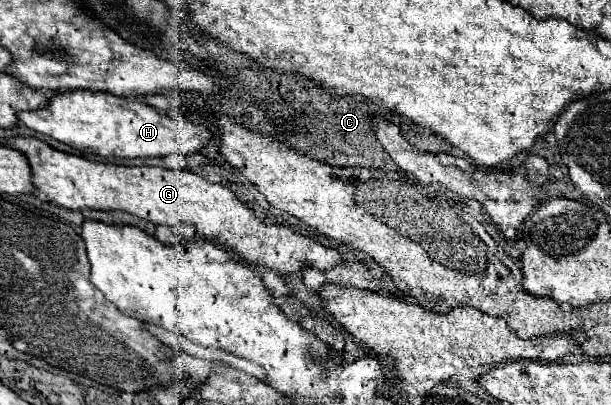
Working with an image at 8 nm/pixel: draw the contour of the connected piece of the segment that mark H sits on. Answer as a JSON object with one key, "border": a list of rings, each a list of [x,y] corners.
{"border":[[[89,90],[57,94],[49,100],[47,108],[21,112],[19,120],[27,128],[69,144],[79,152],[89,152],[103,158],[163,158],[169,154],[179,154],[179,144],[183,144],[183,156],[191,156],[203,150],[209,138],[209,130],[203,124],[193,124],[183,115],[170,117],[167,112],[159,112],[139,98],[121,98],[115,94]]]}

